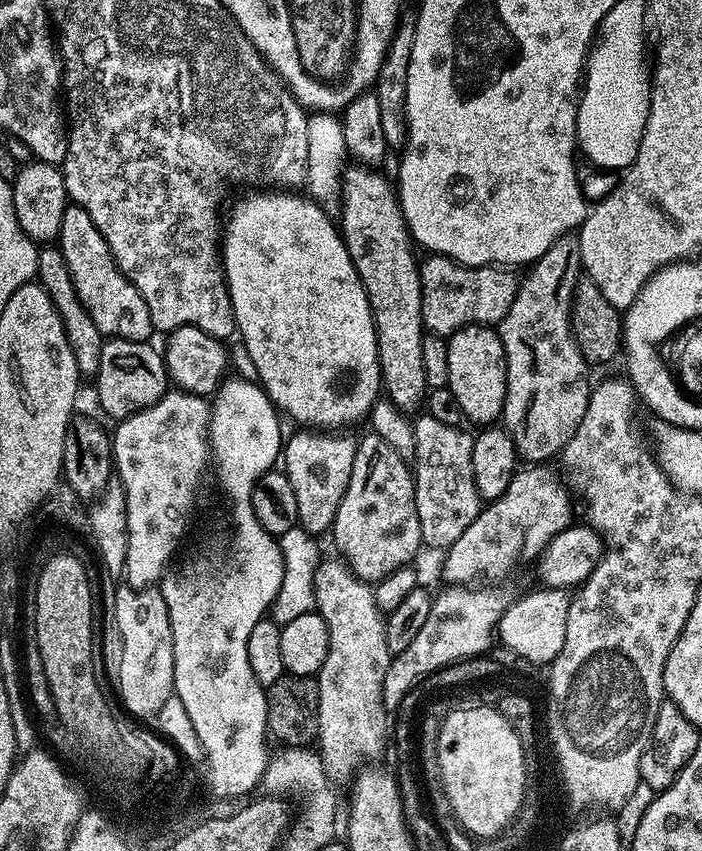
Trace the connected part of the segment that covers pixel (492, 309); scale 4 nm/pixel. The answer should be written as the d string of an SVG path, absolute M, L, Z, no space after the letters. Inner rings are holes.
M432 254L427 257L428 261L420 264L420 285L422 286L422 318L424 327L433 336L449 337L452 333L464 328L467 324L482 324L496 326L515 300L518 287L518 276L515 271L504 266L485 266L483 268L471 268L460 264L451 256Z

